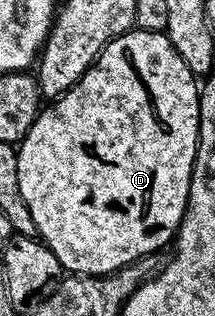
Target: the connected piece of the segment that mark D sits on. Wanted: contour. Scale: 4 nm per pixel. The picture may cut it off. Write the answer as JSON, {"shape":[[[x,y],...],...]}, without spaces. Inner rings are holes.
{"shape":[[[131,29],[107,43],[89,69],[64,94],[39,110],[34,124],[16,147],[18,180],[20,193],[28,205],[28,213],[32,213],[32,221],[38,230],[37,238],[54,254],[63,272],[76,275],[111,275],[113,271],[119,271],[124,265],[134,263],[137,259],[161,252],[161,247],[173,240],[182,214],[186,211],[194,158],[198,152],[199,94],[199,80],[190,72],[188,65],[184,65],[180,53],[176,53],[172,41],[165,33]]]}

